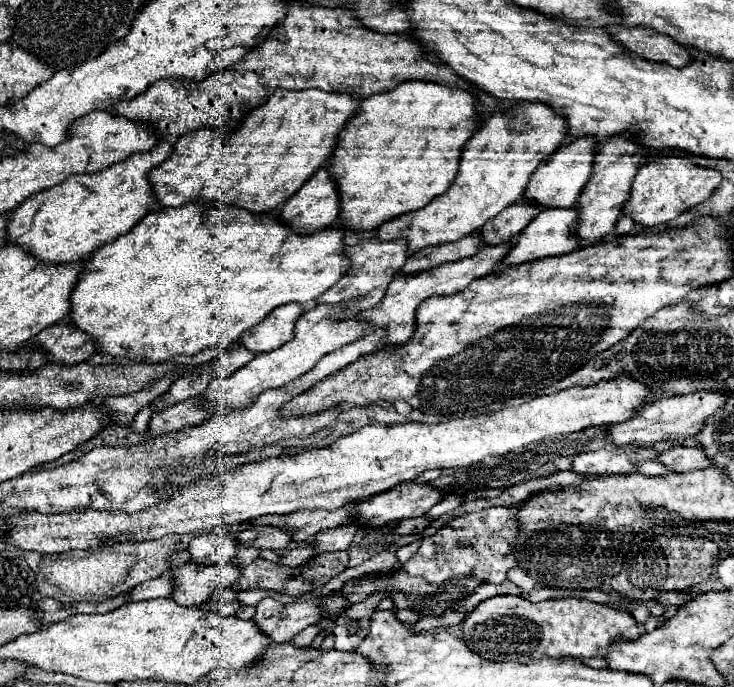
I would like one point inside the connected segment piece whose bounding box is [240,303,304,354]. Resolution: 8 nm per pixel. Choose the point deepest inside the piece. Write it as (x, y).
(274, 332)

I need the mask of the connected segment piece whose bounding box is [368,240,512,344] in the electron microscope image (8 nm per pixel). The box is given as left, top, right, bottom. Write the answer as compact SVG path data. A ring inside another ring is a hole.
M500 242L496 246L482 246L474 256L470 258L464 258L464 260L456 260L456 262L444 262L436 268L430 268L430 270L424 270L424 272L414 272L414 274L398 274L388 290L386 290L386 298L376 306L376 310L370 310L370 320L368 322L376 322L376 328L384 326L388 330L388 342L396 342L396 344L402 344L406 340L412 338L414 330L416 330L416 308L432 298L432 296L450 296L450 294L456 294L460 290L464 290L472 280L480 278L480 276L486 276L490 272L494 272L494 268L498 264L504 262L504 258L508 256L508 250L512 248L512 242Z

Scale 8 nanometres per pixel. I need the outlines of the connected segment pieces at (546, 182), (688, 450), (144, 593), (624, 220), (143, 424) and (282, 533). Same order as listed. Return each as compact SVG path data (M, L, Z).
M582 136L566 146L560 146L554 154L550 154L548 158L544 158L544 162L540 162L540 166L536 168L536 172L528 182L528 190L524 192L524 198L540 206L574 206L584 186L592 178L596 144L598 144L596 138Z
M674 446L668 452L660 454L660 462L668 466L672 472L690 472L690 470L702 470L712 466L712 460L706 458L702 448L692 446Z
M162 574L160 578L154 578L136 586L130 594L130 600L140 602L140 600L152 600L152 598L172 598L172 592L174 592L172 574Z
M622 216L620 222L616 224L616 234L636 234L636 222L630 218L630 216Z
M144 406L144 410L140 410L140 414L136 414L132 428L134 428L134 430L138 430L138 432L144 432L144 430L148 428L148 422L150 422L152 414L154 414L152 406Z
M248 526L236 538L244 546L258 546L258 548L272 548L272 550L286 548L292 540L288 528L282 526Z

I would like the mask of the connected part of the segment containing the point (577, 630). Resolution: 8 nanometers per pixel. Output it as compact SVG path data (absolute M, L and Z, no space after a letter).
M494 596L480 602L462 626L462 638L468 642L468 648L494 662L530 662L542 656L596 658L608 654L614 640L636 640L638 636L638 622L628 610L578 598L532 604L522 596Z

